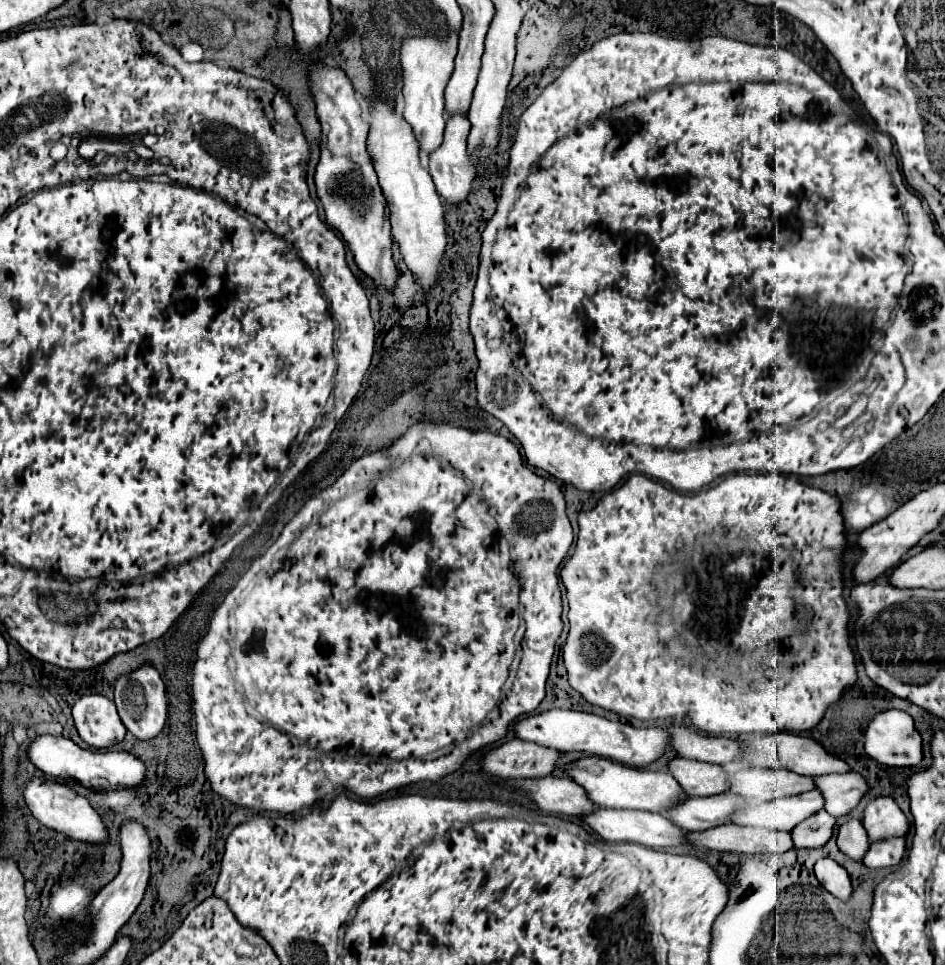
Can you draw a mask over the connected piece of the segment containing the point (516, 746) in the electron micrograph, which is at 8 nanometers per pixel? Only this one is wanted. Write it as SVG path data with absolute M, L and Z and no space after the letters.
M513 739L503 743L501 747L489 751L481 765L489 775L503 777L503 779L537 779L547 777L557 769L561 759L559 751L523 741Z

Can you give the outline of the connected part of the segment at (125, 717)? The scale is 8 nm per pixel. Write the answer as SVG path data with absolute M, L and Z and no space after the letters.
M143 663L141 667L121 675L115 681L115 705L127 731L131 731L137 739L153 739L163 729L167 719L165 683L159 671L151 663Z

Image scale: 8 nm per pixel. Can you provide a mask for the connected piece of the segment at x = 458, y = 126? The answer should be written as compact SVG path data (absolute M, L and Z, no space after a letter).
M451 115L445 121L445 131L443 131L443 143L439 145L437 151L429 155L429 175L433 177L433 183L437 187L437 193L445 197L447 203L461 203L467 199L471 191L471 183L475 177L475 163L479 157L479 147L471 153L467 151L467 135L469 135L471 123L467 115Z

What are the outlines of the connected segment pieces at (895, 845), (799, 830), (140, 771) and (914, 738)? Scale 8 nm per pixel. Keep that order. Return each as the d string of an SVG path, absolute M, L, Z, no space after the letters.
M893 837L885 839L879 843L871 843L867 855L865 855L865 865L871 869L883 869L883 867L895 867L903 861L905 855L905 839Z
M819 811L819 813L811 815L809 819L799 823L799 827L795 827L791 831L795 847L805 847L805 849L823 847L831 839L835 823L837 823L837 819L833 815L829 815L827 811Z
M37 735L31 739L31 743L27 747L27 757L45 775L51 775L51 777L63 779L63 781L77 781L83 787L93 787L93 789L101 789L101 791L139 787L145 779L145 765L139 759L135 759L131 753L87 751L87 749L81 749L79 745L75 745L67 737Z
M889 709L889 711L875 715L875 719L867 725L865 751L877 763L889 765L889 767L913 767L913 765L919 765L923 759L921 735L917 733L917 729L913 725L911 715L907 715L905 711L897 711L897 709Z

